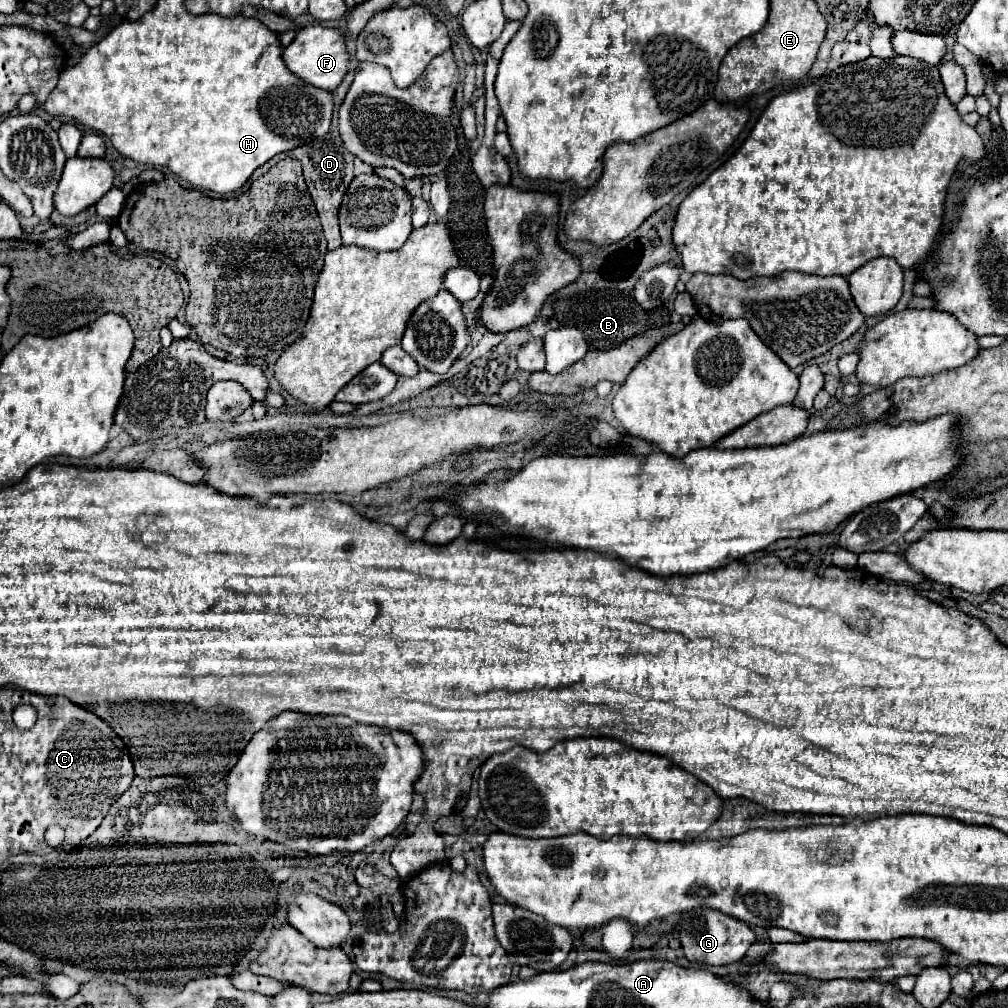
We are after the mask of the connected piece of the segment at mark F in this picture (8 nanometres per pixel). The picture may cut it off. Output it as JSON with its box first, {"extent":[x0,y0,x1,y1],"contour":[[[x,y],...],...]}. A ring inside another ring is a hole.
{"extent":[282,24,350,90],"contour":[[[322,24],[304,26],[296,34],[296,38],[292,40],[292,44],[284,50],[282,58],[284,58],[284,64],[288,66],[288,70],[292,74],[296,74],[298,78],[302,78],[304,82],[308,82],[312,86],[326,88],[326,90],[338,88],[342,84],[344,76],[350,70],[348,68],[350,56],[348,56],[344,34],[338,28],[328,28],[328,26],[322,26]]]}

